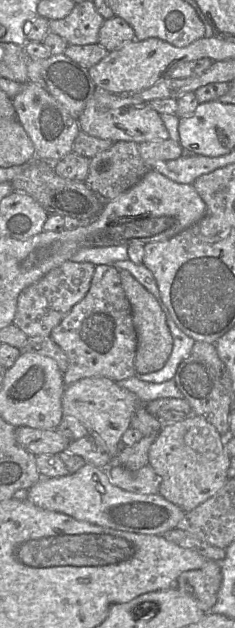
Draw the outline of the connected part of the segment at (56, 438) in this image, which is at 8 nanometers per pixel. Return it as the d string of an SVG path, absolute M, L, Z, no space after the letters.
M17 427L17 442L35 456L41 454L60 454L66 451L71 441L57 430L42 430L32 427Z

